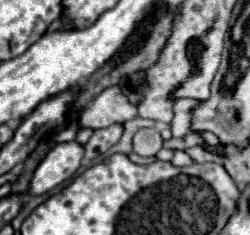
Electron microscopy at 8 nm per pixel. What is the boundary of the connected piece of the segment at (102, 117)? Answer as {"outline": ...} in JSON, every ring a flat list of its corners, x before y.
{"outline":[[117,86,105,88,91,104,85,106,79,118,79,130,101,130,113,124,123,124,137,116,137,108,119,92]]}

